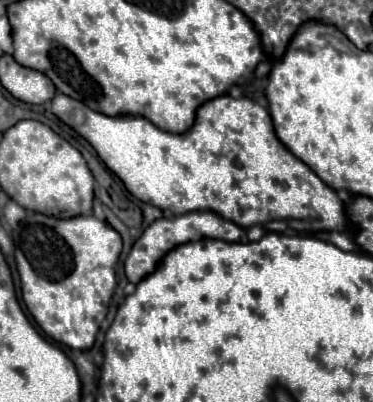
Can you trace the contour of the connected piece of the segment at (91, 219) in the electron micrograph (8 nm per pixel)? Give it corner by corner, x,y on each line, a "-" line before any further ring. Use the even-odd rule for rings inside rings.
31,211
13,229
13,241
21,295
37,325
63,345
89,349
115,291
113,265
121,253
121,235
95,215
61,219

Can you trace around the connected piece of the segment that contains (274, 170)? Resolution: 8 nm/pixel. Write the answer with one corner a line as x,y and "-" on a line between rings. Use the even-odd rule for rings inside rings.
57,93
51,101
51,111
63,121
67,123
69,127
73,127
81,137
85,137
93,149
97,151
97,155
101,157
101,161
123,181
125,189
137,197
139,201
143,203
149,203
149,205
155,205
159,209
169,209
171,213
175,215
181,215
181,213
191,213
191,211
215,211
219,217
227,219
227,221
233,221
235,225
239,227
251,227
251,225
267,225
271,221
287,221
287,219
307,219
311,221
313,229
327,229
327,231
349,231
349,223
345,219
345,213
343,213
343,201
337,197
337,193
325,185
301,159
297,159
275,135
273,131
273,123
271,123
271,117
269,117
269,111
265,107
261,107
259,103
255,103
253,99
249,97
241,97
241,99
233,99
231,95
219,95
215,99
209,99
207,103
199,105
197,109
197,115
195,115
195,123
185,131
185,133
169,133
169,131
161,131
159,127
155,127
149,119
143,119
143,117
137,117
137,115
115,115
115,117
109,117
109,115
103,115
103,113
97,113
97,111
91,111
85,103
79,103
77,99
71,99
63,93

